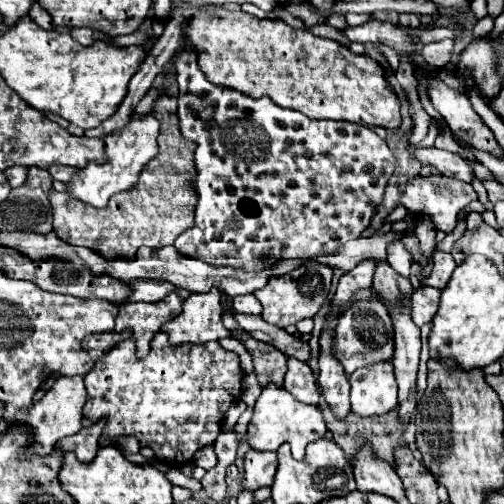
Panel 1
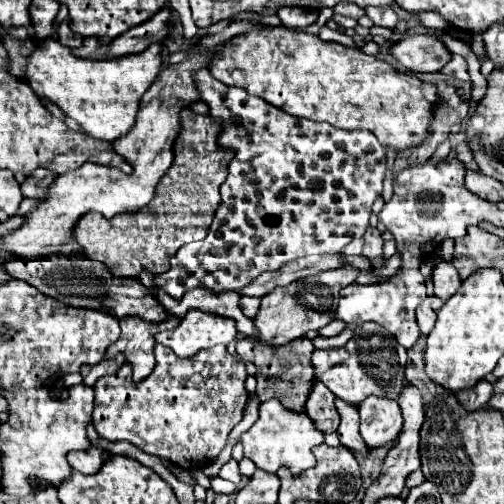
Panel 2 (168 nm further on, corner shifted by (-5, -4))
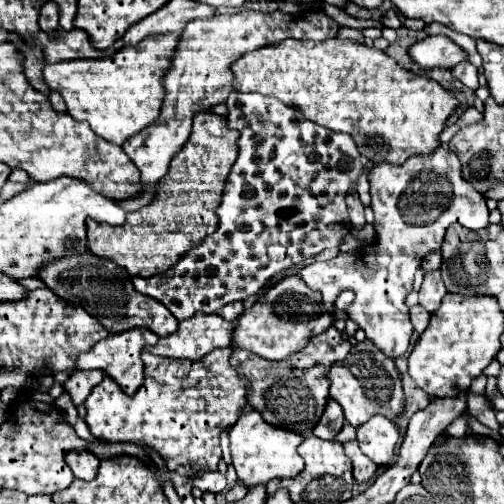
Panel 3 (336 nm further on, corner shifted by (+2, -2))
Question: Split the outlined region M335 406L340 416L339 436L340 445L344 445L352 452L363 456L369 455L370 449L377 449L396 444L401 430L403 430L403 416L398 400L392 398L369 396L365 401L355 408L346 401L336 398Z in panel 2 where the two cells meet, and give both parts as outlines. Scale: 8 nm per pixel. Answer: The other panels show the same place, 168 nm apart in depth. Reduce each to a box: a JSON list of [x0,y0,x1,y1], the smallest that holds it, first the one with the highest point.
[[357,396,404,449],[335,398,370,456]]

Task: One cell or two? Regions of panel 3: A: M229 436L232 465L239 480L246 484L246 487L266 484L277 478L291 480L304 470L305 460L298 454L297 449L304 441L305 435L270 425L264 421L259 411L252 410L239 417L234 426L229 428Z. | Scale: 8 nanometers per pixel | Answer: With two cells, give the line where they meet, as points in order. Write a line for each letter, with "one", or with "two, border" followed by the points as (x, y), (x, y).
A: one

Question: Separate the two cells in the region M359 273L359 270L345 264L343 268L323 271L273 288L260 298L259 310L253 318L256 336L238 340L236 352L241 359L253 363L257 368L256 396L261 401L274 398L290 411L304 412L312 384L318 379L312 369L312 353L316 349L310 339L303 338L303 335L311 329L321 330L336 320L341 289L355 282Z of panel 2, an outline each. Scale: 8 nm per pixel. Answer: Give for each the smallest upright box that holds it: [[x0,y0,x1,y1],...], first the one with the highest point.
[[253,264,359,347],[236,338,318,412]]

